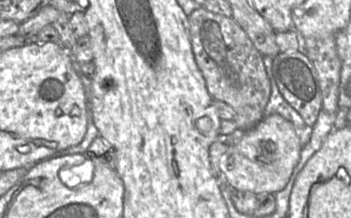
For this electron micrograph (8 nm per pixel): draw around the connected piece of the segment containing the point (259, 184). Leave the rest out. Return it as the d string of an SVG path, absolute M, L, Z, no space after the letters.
M279 114L264 116L221 157L220 170L231 188L256 195L275 194L288 183L300 158L301 143L293 124Z

